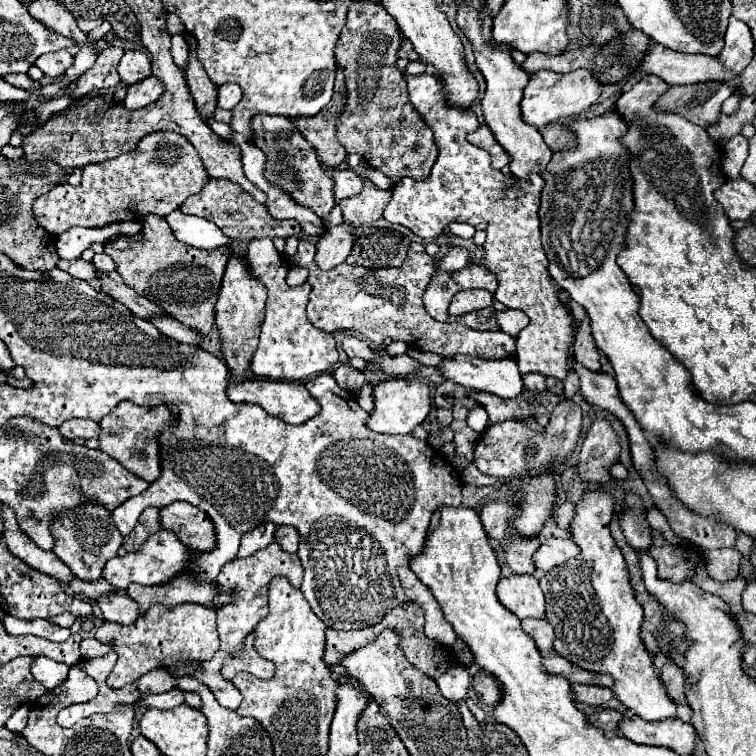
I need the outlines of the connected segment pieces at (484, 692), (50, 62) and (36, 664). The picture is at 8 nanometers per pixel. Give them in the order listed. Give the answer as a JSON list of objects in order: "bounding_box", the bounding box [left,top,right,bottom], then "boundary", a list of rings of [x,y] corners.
[{"bounding_box":[473,670,503,704],"boundary":[[[479,670],[475,676],[473,676],[473,688],[477,692],[477,698],[485,704],[497,704],[499,698],[503,696],[503,690],[501,690],[501,684],[497,682],[495,676],[491,676],[489,672],[483,672]]]},{"bounding_box":[35,50,73,78],"boundary":[[[59,50],[59,52],[51,52],[51,54],[43,54],[37,58],[35,66],[39,66],[39,70],[49,76],[49,78],[57,78],[61,76],[69,66],[73,64],[73,54],[69,50]]]},{"bounding_box":[31,656,69,690],"boundary":[[[37,656],[31,662],[31,674],[33,678],[43,684],[47,690],[53,690],[55,686],[59,686],[65,678],[67,678],[69,666],[63,666],[61,662],[55,662],[47,656]]]}]

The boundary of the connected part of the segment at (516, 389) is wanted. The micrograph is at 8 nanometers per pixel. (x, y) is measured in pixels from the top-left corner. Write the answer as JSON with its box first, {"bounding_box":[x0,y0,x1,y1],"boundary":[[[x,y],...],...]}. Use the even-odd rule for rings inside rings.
{"bounding_box":[437,354,523,398],"boundary":[[[457,354],[453,358],[445,358],[437,368],[447,380],[471,390],[485,390],[499,398],[515,398],[523,392],[521,374],[517,372],[513,358],[481,360],[475,356]]]}

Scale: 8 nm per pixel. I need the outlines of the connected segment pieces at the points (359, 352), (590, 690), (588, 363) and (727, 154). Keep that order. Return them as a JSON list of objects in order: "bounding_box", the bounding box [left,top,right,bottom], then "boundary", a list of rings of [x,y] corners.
[{"bounding_box":[341,336,375,360],"boundary":[[[345,336],[341,342],[341,348],[345,350],[347,356],[359,356],[363,360],[371,360],[375,356],[375,350],[365,340],[355,336]]]},{"bounding_box":[573,684,613,706],"boundary":[[[575,684],[573,694],[577,702],[591,704],[591,706],[601,706],[613,698],[611,688],[601,688],[601,686],[587,686],[587,684]]]},{"bounding_box":[573,316,601,372],"boundary":[[[585,316],[575,332],[575,342],[573,342],[573,354],[575,360],[585,366],[591,372],[601,372],[601,364],[599,364],[599,350],[593,342],[591,336],[591,326],[589,326],[589,318]]]},{"bounding_box":[721,136,749,180],"boundary":[[[735,136],[727,142],[721,161],[721,171],[726,179],[735,180],[739,178],[741,166],[747,158],[747,150],[749,150],[749,144],[743,136]]]}]

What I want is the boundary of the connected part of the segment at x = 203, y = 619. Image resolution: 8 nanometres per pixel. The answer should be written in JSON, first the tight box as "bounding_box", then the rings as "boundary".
{"bounding_box":[95,604,219,690],"boundary":[[[179,604],[173,608],[151,606],[151,610],[147,610],[143,618],[135,620],[129,626],[103,622],[103,626],[95,632],[95,638],[101,644],[111,644],[111,648],[117,652],[117,664],[107,676],[107,686],[115,690],[135,682],[153,668],[169,668],[187,660],[205,662],[211,660],[219,650],[215,610],[199,604]]]}

